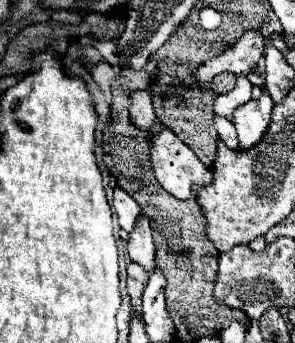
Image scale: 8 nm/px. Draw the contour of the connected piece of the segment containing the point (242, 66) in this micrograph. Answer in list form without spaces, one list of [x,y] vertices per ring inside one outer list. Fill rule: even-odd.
[[[244,31],[244,35],[234,43],[230,49],[226,49],[216,59],[206,61],[196,69],[196,77],[200,81],[210,83],[214,75],[230,71],[236,75],[245,75],[254,69],[263,55],[263,37],[261,31]]]

